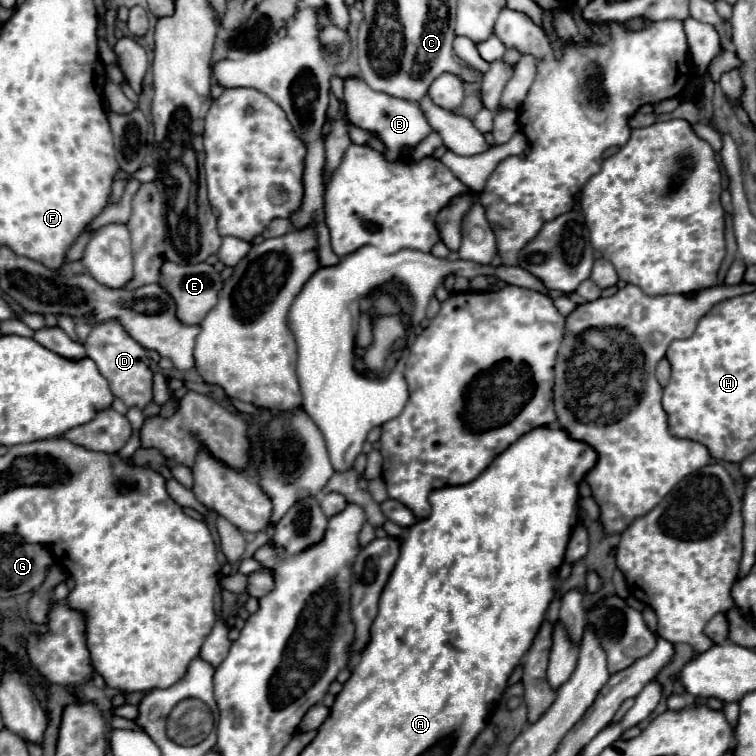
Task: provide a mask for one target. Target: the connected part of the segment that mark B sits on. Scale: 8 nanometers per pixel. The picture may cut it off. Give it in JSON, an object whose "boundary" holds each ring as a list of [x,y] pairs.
{"boundary":[[[348,77],[344,81],[344,101],[348,103],[348,119],[352,125],[358,125],[364,131],[370,131],[378,135],[388,147],[386,159],[396,161],[398,155],[404,155],[406,145],[416,147],[426,135],[430,135],[432,127],[428,127],[428,121],[424,119],[422,111],[416,107],[416,103],[408,103],[404,99],[392,99],[388,95],[380,95],[378,91],[372,91],[364,79],[360,77]]]}

